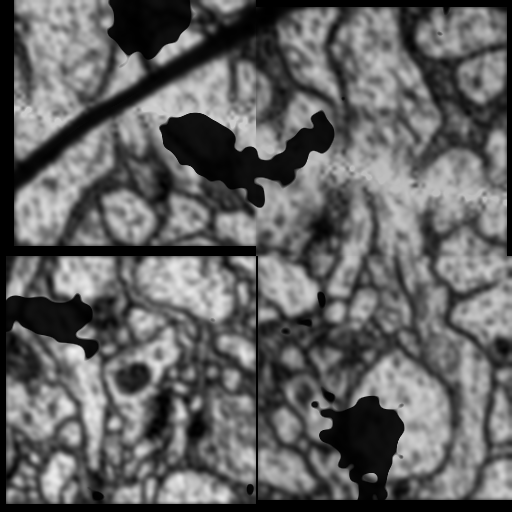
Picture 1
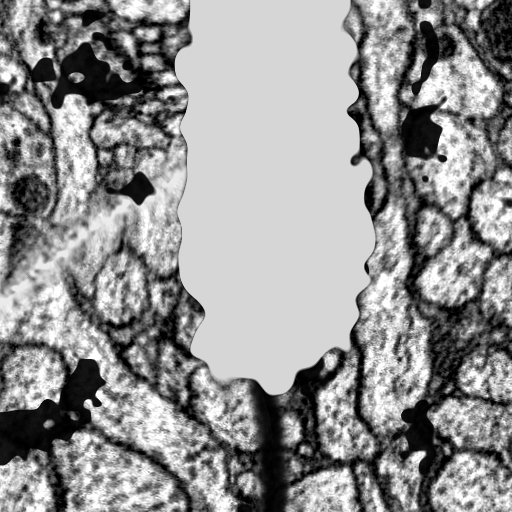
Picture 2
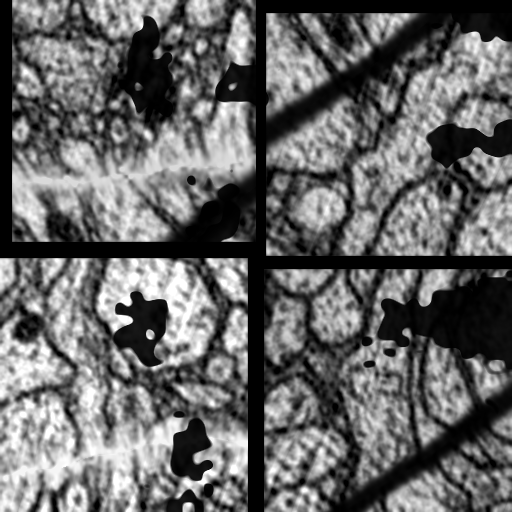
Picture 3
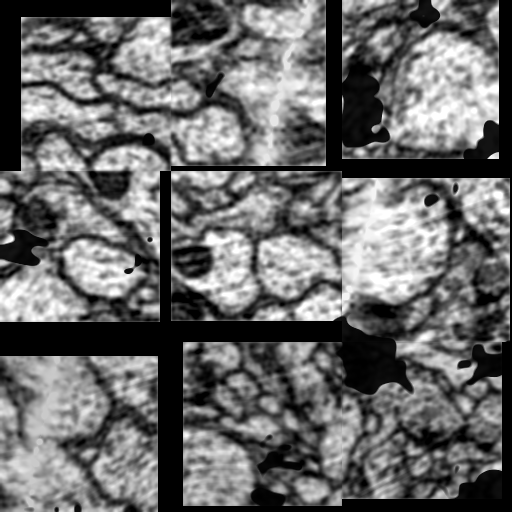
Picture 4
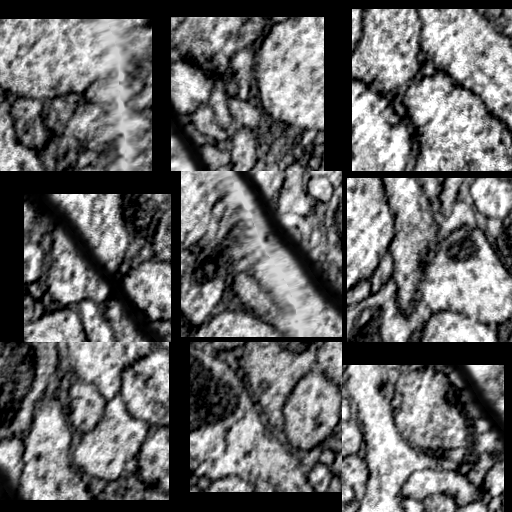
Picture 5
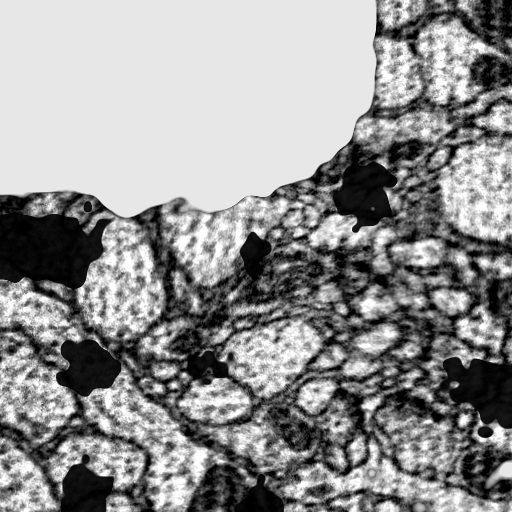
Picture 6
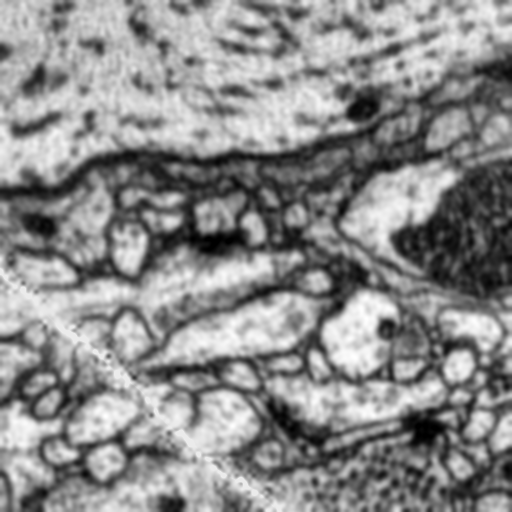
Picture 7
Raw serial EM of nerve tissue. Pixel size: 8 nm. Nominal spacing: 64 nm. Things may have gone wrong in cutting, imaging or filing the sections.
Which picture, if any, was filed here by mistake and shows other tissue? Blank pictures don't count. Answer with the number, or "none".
7

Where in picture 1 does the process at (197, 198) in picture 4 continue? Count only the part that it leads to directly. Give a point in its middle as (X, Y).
(410, 341)

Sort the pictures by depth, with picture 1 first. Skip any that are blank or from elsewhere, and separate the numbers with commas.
1, 3, 2, 5, 6, 4

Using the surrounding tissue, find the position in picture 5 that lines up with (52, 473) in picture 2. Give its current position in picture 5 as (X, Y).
(411, 126)

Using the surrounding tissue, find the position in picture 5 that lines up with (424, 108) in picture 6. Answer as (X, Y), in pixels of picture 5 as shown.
(417, 305)

